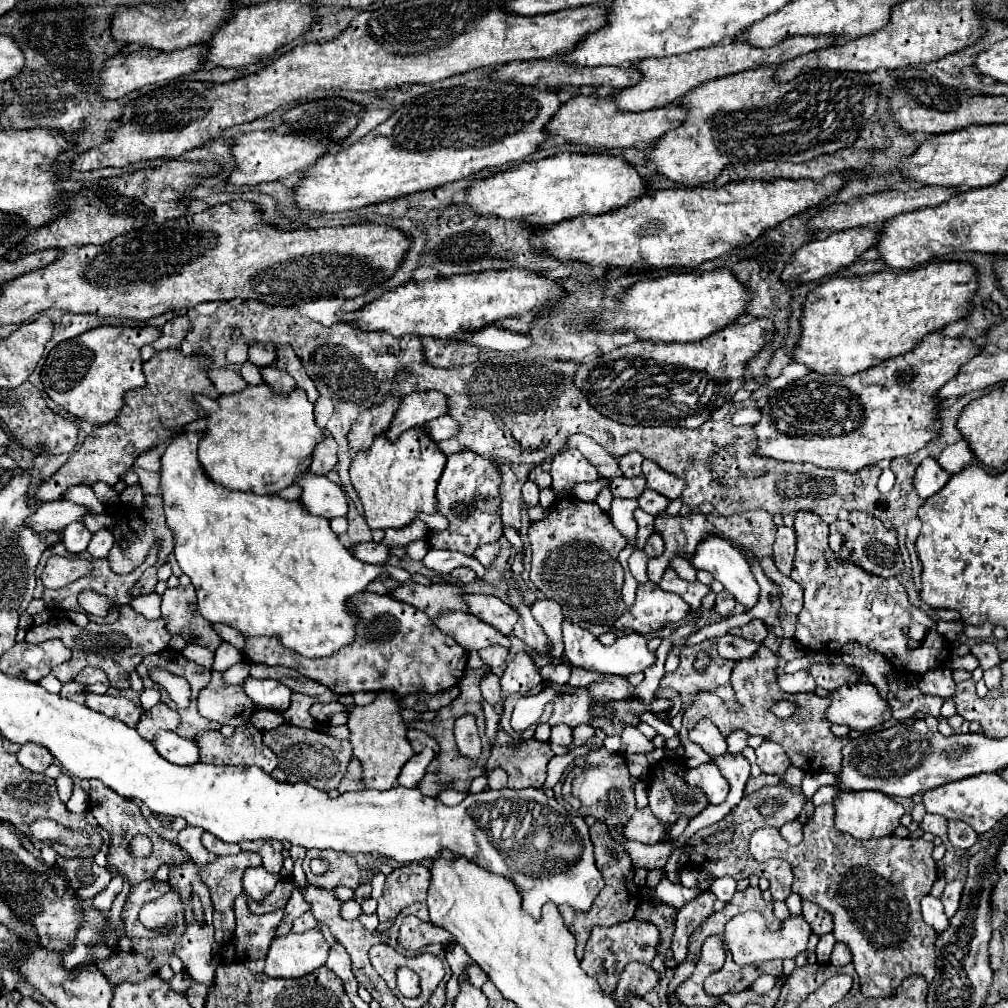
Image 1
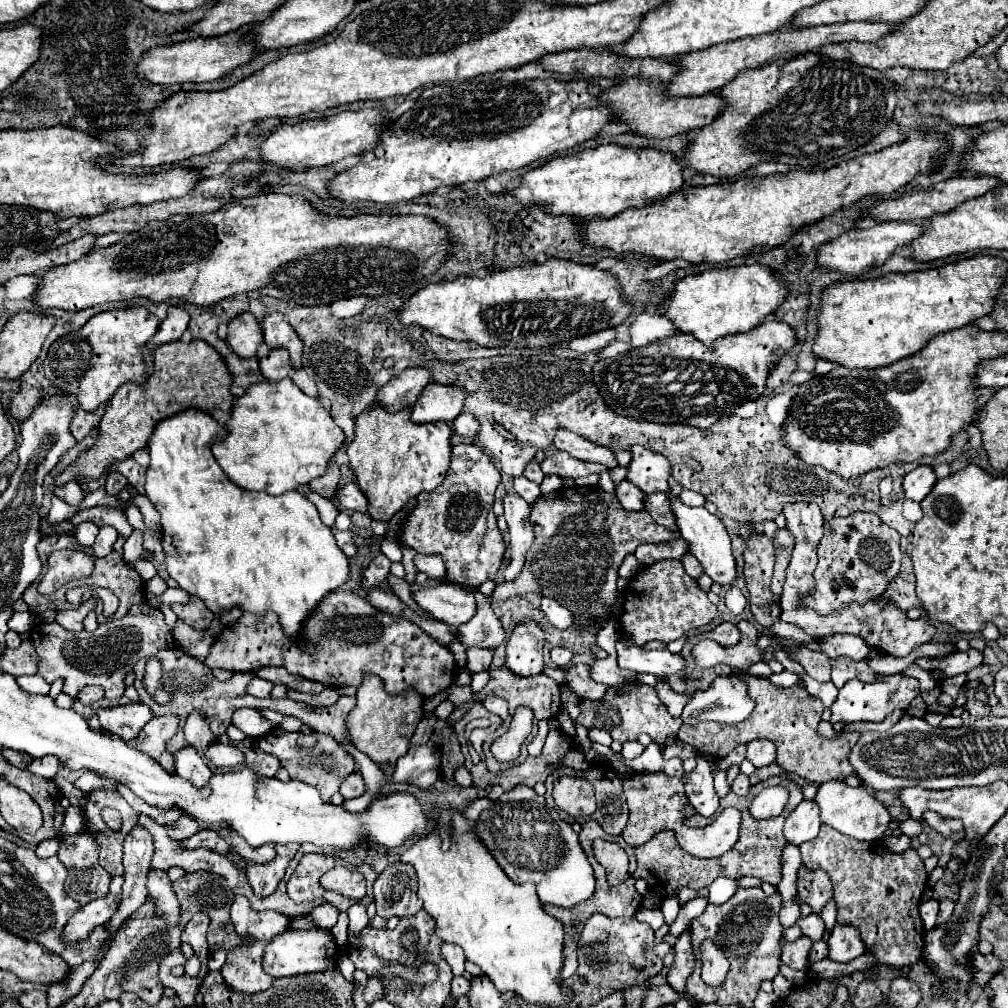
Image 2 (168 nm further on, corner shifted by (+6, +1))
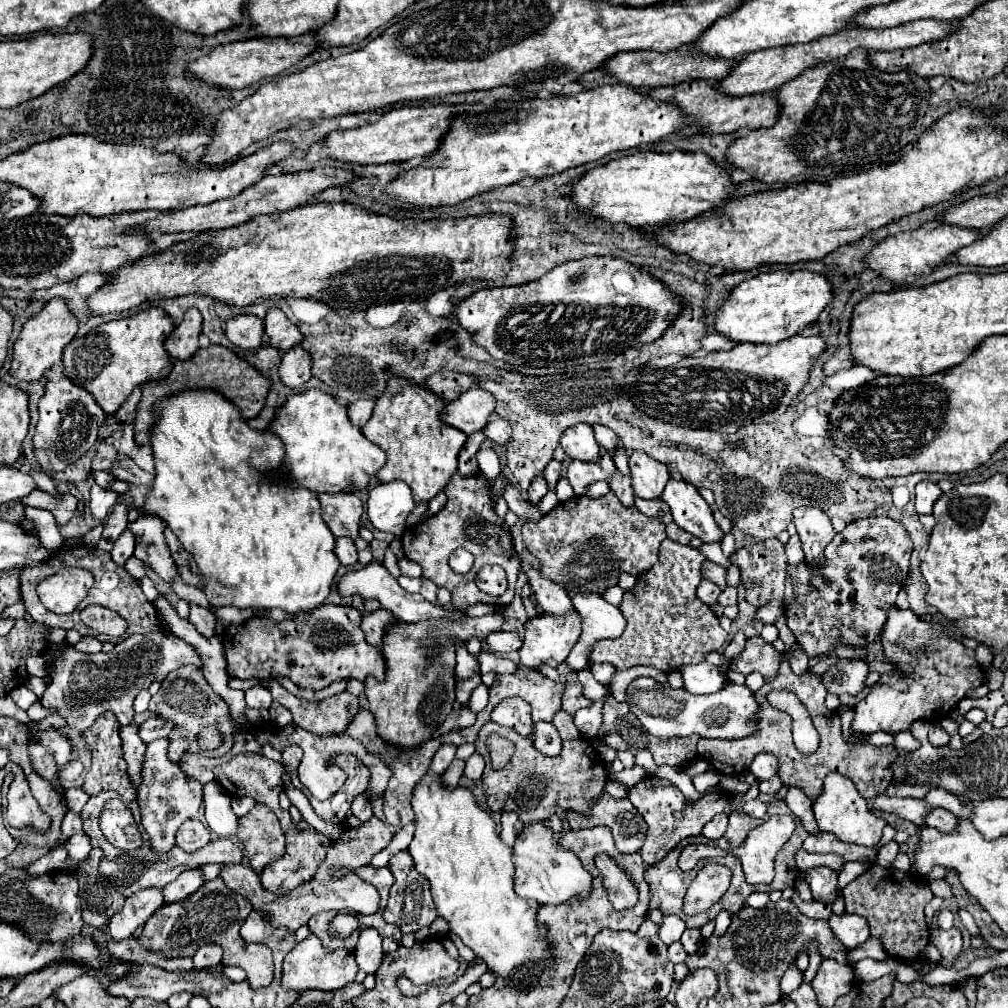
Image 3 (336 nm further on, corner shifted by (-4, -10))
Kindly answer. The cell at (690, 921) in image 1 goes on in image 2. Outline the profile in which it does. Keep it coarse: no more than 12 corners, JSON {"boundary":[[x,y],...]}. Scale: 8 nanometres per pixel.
{"boundary":[[690,934],[676,942],[676,960],[668,970],[668,984],[684,994],[696,958]]}

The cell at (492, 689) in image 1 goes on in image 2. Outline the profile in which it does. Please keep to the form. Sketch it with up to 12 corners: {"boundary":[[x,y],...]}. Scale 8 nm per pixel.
{"boundary":[[496,696],[484,700],[484,708],[508,718],[508,702]]}

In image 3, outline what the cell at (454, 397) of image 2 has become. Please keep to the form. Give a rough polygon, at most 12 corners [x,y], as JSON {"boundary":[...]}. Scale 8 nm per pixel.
{"boundary":[[470,387],[440,419],[466,435],[488,423],[496,399]]}

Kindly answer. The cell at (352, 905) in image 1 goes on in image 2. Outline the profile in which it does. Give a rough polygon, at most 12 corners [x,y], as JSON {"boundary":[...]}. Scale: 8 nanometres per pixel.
{"boundary":[[330,904],[312,908],[306,918],[316,930],[330,930],[338,910]]}

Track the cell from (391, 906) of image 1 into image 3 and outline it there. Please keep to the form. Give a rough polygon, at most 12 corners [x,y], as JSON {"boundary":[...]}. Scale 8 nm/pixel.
{"boundary":[[396,853],[386,919],[414,933],[438,917],[428,879]]}

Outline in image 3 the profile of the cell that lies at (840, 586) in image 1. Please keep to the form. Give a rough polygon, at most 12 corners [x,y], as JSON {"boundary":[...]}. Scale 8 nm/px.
{"boundary":[[818,507],[794,511],[806,563],[820,571],[836,535]]}

